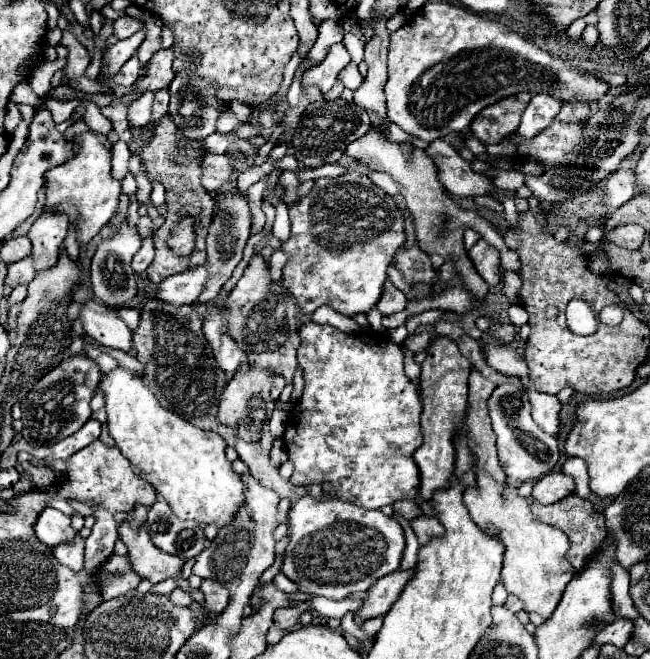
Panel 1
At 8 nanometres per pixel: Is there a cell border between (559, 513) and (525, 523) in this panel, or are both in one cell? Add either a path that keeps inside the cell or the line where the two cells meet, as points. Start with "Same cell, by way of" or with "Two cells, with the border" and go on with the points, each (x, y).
Two cells, with the border (530, 505), (535, 520), (556, 526), (569, 537), (570, 546), (566, 557), (568, 557), (571, 566), (578, 573)

